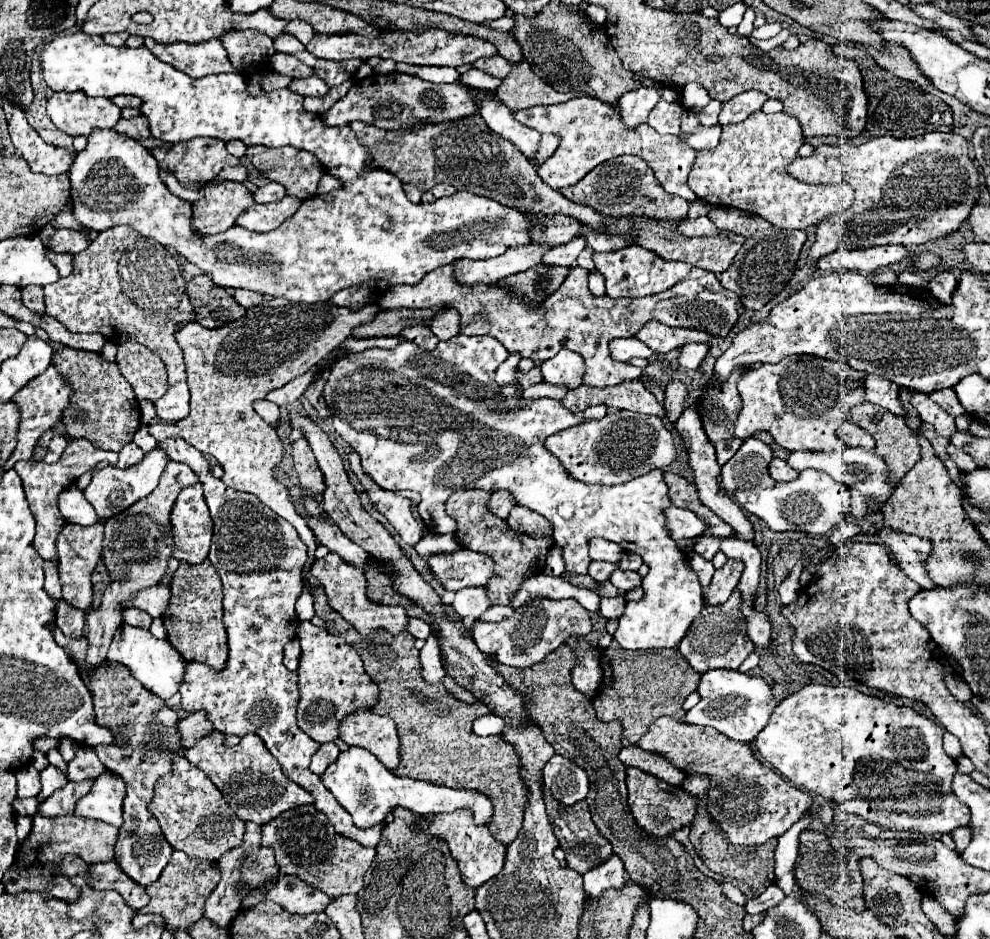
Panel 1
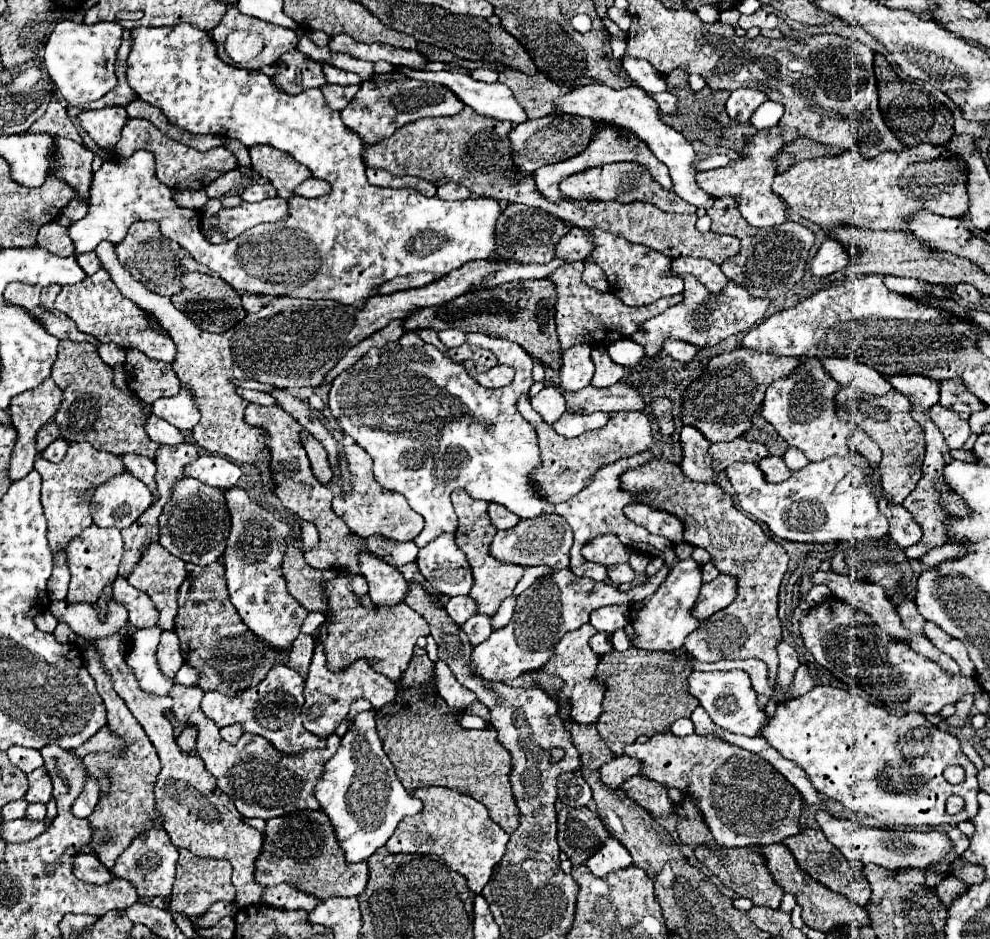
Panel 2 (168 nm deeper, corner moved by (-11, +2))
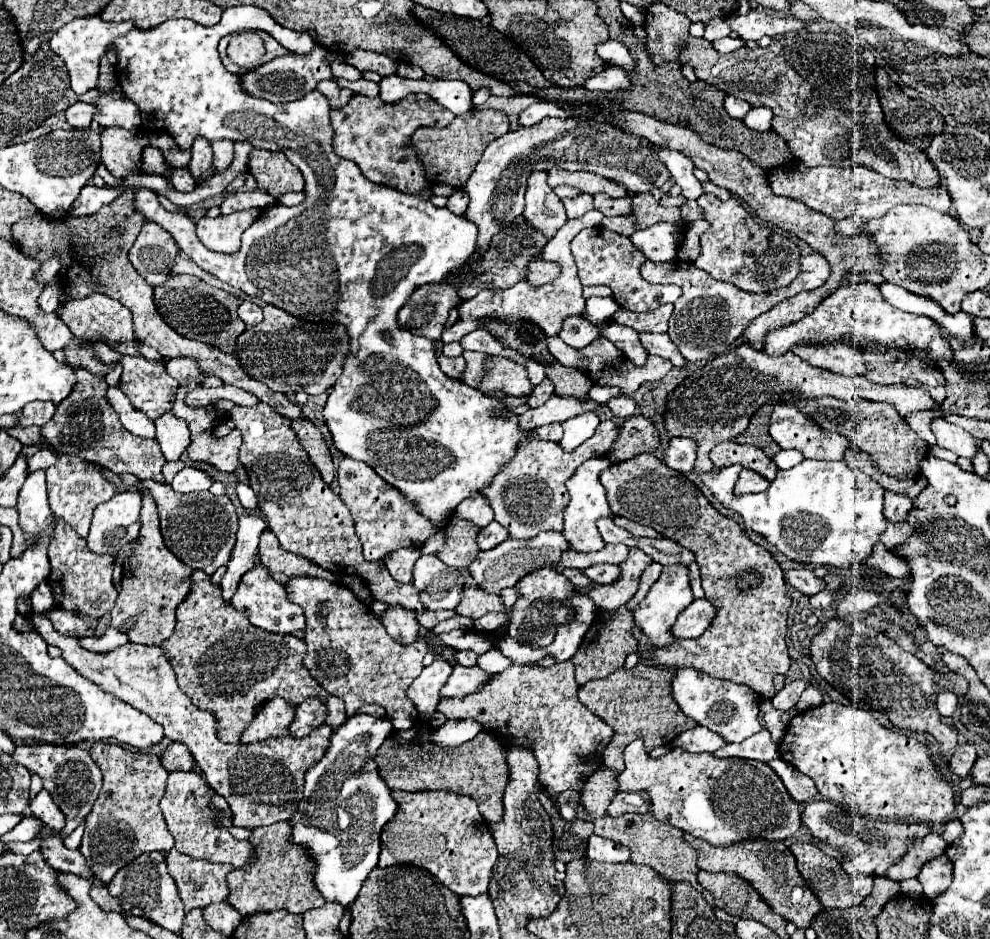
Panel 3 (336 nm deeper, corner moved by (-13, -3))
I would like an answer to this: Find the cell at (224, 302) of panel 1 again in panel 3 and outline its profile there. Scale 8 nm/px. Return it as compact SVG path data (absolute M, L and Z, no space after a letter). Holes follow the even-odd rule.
M177 274L169 276L165 284L153 288L153 300L157 306L157 312L161 318L181 336L197 340L197 342L207 342L223 352L235 352L237 338L245 330L245 324L237 316L237 308L243 302L241 298L227 294L219 288L213 288L205 284L203 280L187 274Z

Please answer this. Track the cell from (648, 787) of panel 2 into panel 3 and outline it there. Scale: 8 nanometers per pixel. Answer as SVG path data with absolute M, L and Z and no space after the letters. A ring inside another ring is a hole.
M617 792L607 808L607 816L615 818L627 812L637 812L637 814L649 812L647 792Z

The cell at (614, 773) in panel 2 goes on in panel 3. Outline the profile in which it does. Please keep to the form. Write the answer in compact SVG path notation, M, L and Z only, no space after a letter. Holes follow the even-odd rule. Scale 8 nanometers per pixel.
M599 768L589 780L581 794L581 806L589 812L593 820L603 818L611 798L617 794L617 774L609 768Z

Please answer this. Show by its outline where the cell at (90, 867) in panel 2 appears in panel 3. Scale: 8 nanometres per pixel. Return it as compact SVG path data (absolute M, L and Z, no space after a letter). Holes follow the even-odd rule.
M55 834L43 836L39 852L47 860L47 864L51 864L51 868L55 868L55 870L71 872L71 874L77 874L81 878L93 878L93 874L87 870L87 864L83 860L81 852L79 850L67 850L63 846L63 840Z

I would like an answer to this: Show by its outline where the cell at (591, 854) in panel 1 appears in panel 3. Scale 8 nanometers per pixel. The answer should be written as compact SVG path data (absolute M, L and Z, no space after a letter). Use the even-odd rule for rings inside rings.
M539 792L539 802L547 810L547 814L551 816L551 824L553 824L555 858L561 862L571 862L575 858L585 856L587 838L593 834L593 822L585 822L585 820L565 822L565 820L561 820L555 804L551 800L545 802L545 798L549 798L547 792Z

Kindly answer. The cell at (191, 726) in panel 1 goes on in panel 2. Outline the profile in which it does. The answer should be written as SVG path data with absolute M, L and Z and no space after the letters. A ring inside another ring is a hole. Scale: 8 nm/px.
M185 727L181 731L181 735L177 737L177 743L181 747L181 751L185 753L195 753L195 743L197 743L197 727Z

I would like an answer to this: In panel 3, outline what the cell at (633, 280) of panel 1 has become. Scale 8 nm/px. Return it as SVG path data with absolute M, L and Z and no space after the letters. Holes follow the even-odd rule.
M585 228L571 240L571 252L579 268L579 278L583 286L603 284L613 290L613 298L621 308L631 312L649 312L661 304L675 302L681 296L681 288L673 284L651 284L641 278L639 266L645 262L643 254L631 244L627 236L615 234L605 228Z

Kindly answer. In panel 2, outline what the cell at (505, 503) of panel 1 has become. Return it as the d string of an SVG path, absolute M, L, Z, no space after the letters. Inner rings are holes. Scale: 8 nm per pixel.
M499 503L489 505L489 519L497 529L509 529L519 521L517 515L513 515L507 507L501 507Z

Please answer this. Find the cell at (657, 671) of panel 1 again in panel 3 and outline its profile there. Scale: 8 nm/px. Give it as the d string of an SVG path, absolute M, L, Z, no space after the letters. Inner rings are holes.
M637 664L633 670L619 668L607 678L589 680L579 688L579 700L601 720L615 728L615 736L607 750L603 752L603 764L613 772L623 772L623 748L633 740L643 740L647 752L657 746L671 744L681 732L695 728L695 720L687 718L671 696L671 678L673 672Z

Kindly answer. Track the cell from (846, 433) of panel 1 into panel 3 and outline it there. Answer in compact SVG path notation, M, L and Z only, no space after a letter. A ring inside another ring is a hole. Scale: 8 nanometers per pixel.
M849 448L845 452L845 462L849 464L849 468L861 470L867 476L871 476L873 480L877 480L885 490L893 490L893 492L899 492L899 494L907 494L907 486L893 486L893 484L899 484L899 482L895 478L889 478L887 474L879 472L879 468L875 468L875 462L867 454L863 454L861 450Z

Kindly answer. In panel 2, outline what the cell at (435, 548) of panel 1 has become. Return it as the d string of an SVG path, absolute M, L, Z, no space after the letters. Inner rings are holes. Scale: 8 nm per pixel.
M381 535L364 538L363 541L369 547L369 551L379 555L383 561L387 561L393 567L401 567L401 565L407 565L407 563L415 561L415 557L419 553L419 547L415 545L415 541L397 543L397 541L385 539Z

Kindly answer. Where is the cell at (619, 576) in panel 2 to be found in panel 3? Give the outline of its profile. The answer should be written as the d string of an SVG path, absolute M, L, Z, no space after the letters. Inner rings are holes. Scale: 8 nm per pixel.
M597 564L597 566L585 568L583 574L587 578L591 578L591 582L595 582L595 584L611 584L611 582L615 582L619 578L621 570L615 564Z

